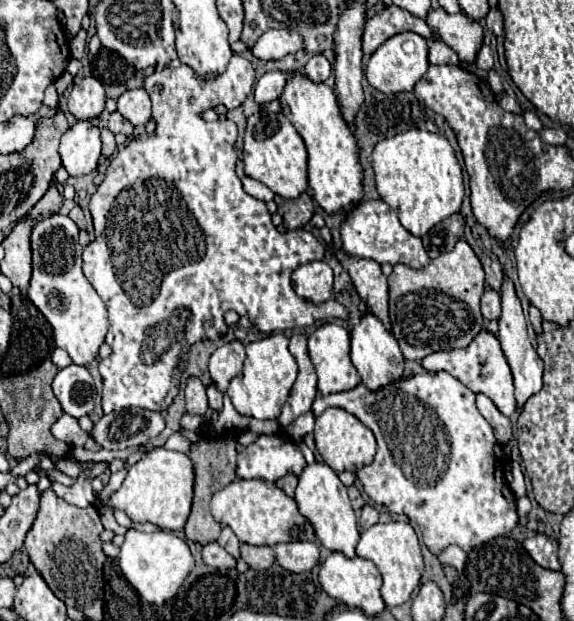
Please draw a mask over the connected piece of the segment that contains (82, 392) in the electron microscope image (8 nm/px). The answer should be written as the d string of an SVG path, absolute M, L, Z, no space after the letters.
M69 365L61 369L53 379L53 393L59 399L63 411L75 419L93 411L95 385L85 367Z

